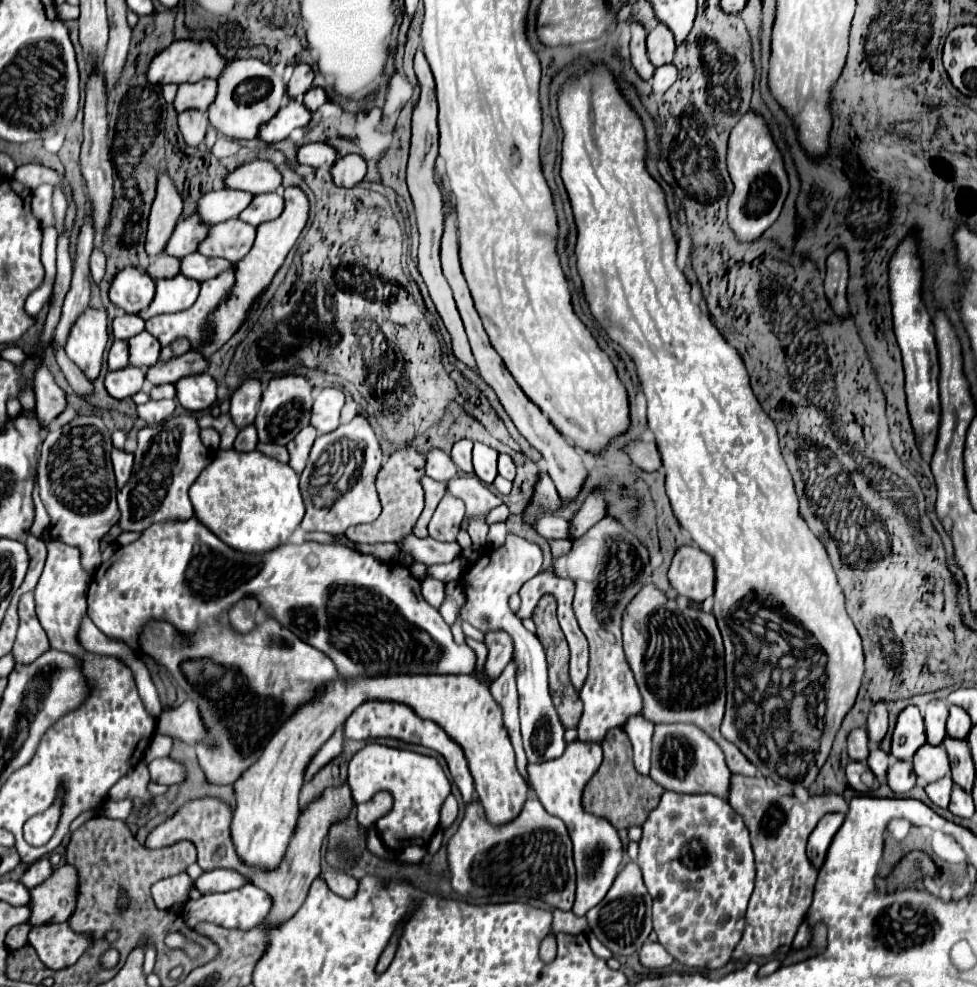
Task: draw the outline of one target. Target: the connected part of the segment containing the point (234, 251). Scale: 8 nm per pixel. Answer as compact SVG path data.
M229 219L209 229L209 235L199 243L197 251L209 257L223 257L227 261L243 259L255 243L255 227L241 219Z

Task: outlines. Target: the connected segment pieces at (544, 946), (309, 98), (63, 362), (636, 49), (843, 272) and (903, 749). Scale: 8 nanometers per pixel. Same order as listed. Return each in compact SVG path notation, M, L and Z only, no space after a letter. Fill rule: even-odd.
M547 937L543 943L541 943L541 959L551 963L555 959L555 941L553 937Z
M313 87L313 89L309 89L307 95L305 95L305 107L307 107L311 113L315 113L325 101L327 101L327 95L325 95L325 91L323 91L321 87Z
M57 349L57 351L55 351L55 359L57 359L61 371L65 373L69 385L73 387L73 391L75 391L77 395L89 395L89 393L93 391L89 379L83 375L83 371L79 371L79 367L65 355L65 349Z
M631 23L631 33L633 33L633 39L631 39L631 63L637 71L637 75L641 79L651 79L653 77L653 63L649 61L647 57L647 49L645 49L645 29L639 25L639 23Z
M841 249L829 253L825 261L825 295L835 313L847 311L845 301L845 287L847 287L847 255Z
M909 705L901 711L895 733L893 733L893 747L891 753L897 759L911 759L913 753L925 743L925 727L923 727L923 717L915 705ZM905 737L905 743L899 743Z

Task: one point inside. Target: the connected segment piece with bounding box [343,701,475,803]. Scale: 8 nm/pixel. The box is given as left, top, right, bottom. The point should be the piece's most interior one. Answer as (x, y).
(374, 719)

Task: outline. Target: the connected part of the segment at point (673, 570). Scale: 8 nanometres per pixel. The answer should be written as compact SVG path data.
M679 547L669 567L669 581L679 595L703 603L715 591L713 557L699 547Z

